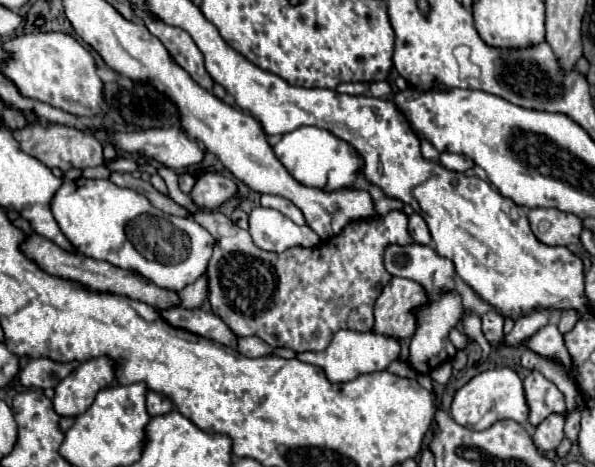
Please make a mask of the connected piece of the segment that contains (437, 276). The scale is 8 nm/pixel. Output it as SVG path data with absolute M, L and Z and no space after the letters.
M409 244L409 246L387 246L385 250L385 268L393 276L409 278L423 286L427 294L427 302L413 310L417 330L409 344L409 364L419 374L433 372L439 364L453 360L457 348L449 340L449 332L459 322L459 310L463 310L461 296L455 290L455 264L443 256L439 256L431 246Z

